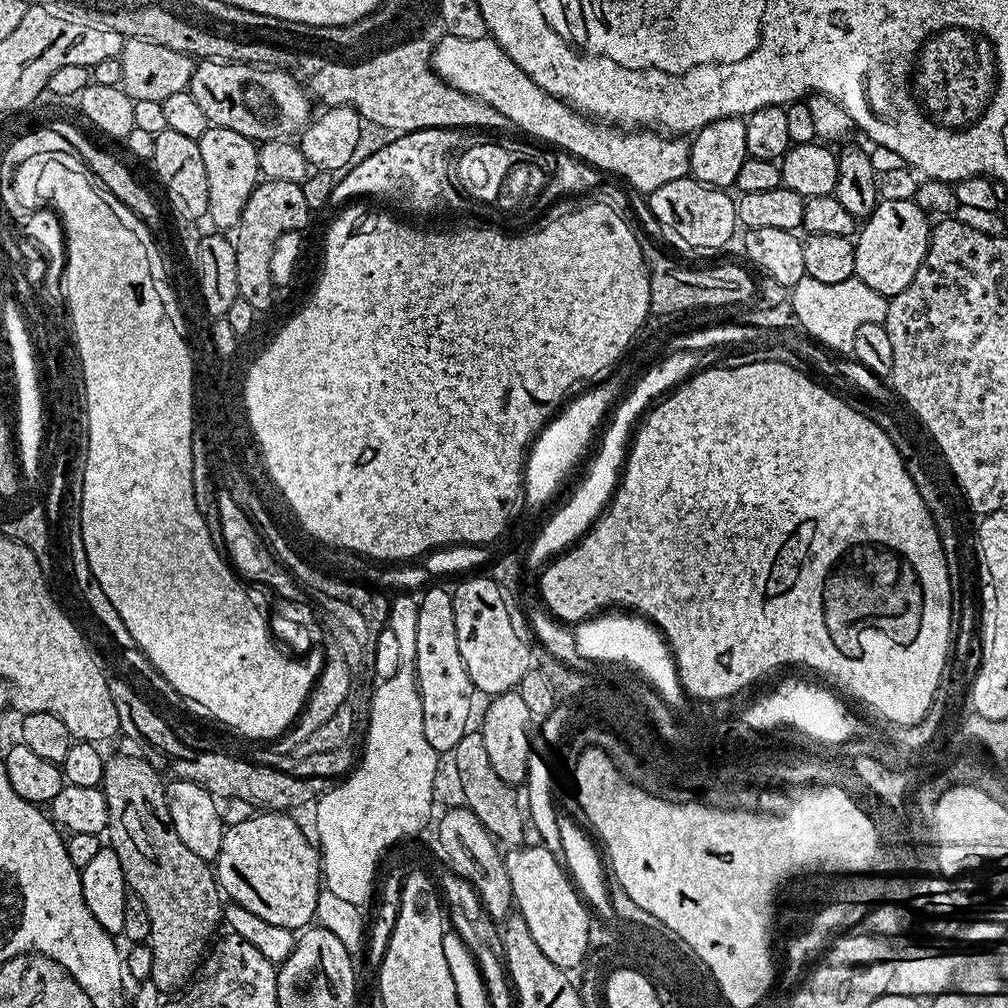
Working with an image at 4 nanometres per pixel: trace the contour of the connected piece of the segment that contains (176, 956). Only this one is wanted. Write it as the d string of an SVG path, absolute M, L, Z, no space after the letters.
M115 753L104 763L101 788L107 802L107 843L118 855L124 881L129 891L145 903L150 917L148 945L152 954L152 966L148 979L166 996L183 991L190 984L203 961L212 933L223 921L224 898L211 865L193 854L182 843L169 821L169 806L165 798L166 782L145 757L128 757Z

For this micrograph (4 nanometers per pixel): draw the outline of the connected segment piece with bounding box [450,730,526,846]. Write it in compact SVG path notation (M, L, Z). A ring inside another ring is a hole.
M469 730L458 742L458 746L450 754L450 760L456 767L456 776L460 779L460 792L464 795L463 803L486 826L493 840L501 845L520 846L525 843L524 824L526 828L526 812L522 800L516 797L517 789L511 784L502 782L497 772L490 766L490 758L486 755L486 745L482 742L482 734L478 730Z

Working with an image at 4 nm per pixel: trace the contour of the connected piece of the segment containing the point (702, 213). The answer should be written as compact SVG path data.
M687 175L658 186L658 190L647 193L646 200L661 234L674 247L684 252L712 252L726 247L738 229L736 200L728 195L725 189L711 188Z

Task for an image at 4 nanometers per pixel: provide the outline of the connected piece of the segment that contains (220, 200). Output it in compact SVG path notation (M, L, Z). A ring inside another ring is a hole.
M209 126L199 142L202 162L206 166L206 182L210 185L207 219L213 220L217 229L235 229L240 223L240 215L247 199L261 179L257 145L250 138L238 134L238 130L226 130L215 126Z

